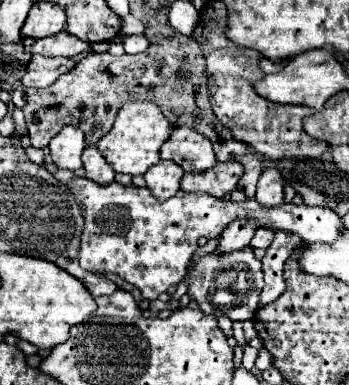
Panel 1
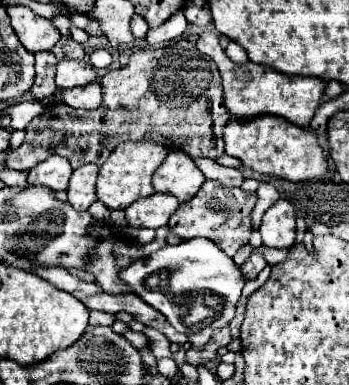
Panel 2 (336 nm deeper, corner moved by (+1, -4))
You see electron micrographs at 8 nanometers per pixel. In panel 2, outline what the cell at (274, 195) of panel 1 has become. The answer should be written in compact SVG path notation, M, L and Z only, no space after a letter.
M278 200L262 218L260 234L264 246L270 248L292 248L296 238L296 216L294 206L288 200Z

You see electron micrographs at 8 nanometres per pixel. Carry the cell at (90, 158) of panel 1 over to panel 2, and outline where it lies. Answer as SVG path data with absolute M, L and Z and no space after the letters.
M84 164L78 170L74 170L66 192L68 192L68 202L78 212L88 210L88 206L96 202L96 176L98 176L98 166L94 164Z

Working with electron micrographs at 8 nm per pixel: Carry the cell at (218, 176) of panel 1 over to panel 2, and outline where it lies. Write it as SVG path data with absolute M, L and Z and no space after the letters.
M206 180L192 200L178 206L178 210L170 218L168 226L170 226L172 234L178 236L180 240L190 240L196 236L208 238L232 258L238 252L238 248L242 248L250 242L250 230L254 228L250 214L254 210L254 204L256 204L254 192L244 192L240 188L222 186L218 182Z

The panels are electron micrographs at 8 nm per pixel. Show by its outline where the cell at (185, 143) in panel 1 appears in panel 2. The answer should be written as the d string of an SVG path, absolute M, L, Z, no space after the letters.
M170 152L158 172L152 178L152 186L160 194L172 194L180 202L188 202L204 184L202 172L194 168L192 160L184 152Z

